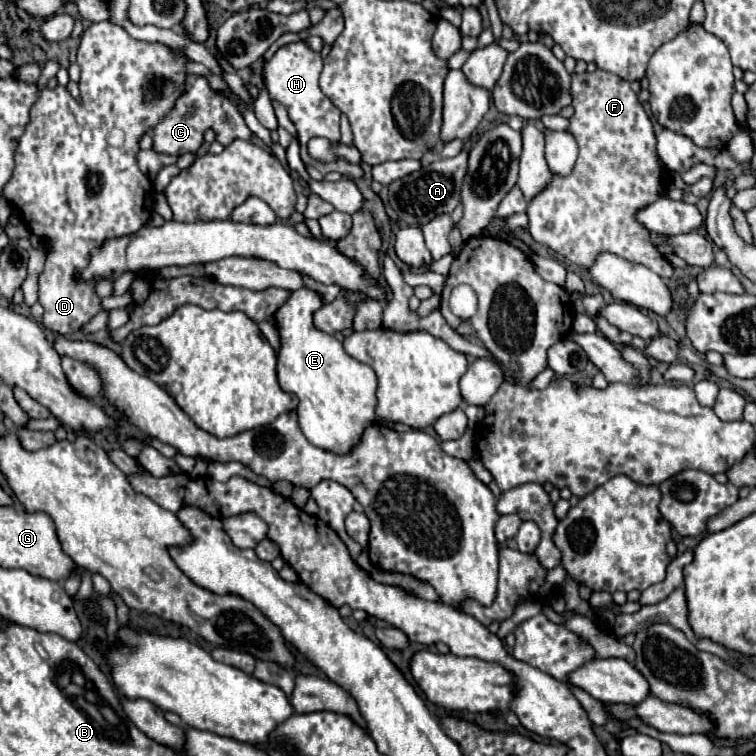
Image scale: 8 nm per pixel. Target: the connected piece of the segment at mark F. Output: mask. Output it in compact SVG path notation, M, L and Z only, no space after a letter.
M596 69L594 73L574 73L572 75L572 107L576 109L574 117L570 119L570 133L578 141L580 153L578 161L574 165L574 171L568 177L552 177L552 183L536 195L536 199L528 205L528 229L532 237L560 253L562 257L570 259L572 263L578 263L582 267L590 267L594 263L594 257L600 251L610 251L622 259L628 259L632 263L646 265L654 273L658 273L662 279L672 277L672 265L656 251L654 245L648 243L648 231L634 219L634 213L656 201L662 191L666 189L668 171L664 169L662 161L656 155L656 137L652 129L652 121L638 103L636 93L630 89L630 83L608 73L602 69Z

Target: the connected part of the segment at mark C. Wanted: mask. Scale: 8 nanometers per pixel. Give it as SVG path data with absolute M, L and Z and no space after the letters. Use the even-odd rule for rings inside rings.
M196 77L194 83L176 99L176 105L170 113L164 115L164 119L152 129L154 145L152 149L156 153L164 155L184 155L184 153L196 153L204 143L204 133L212 129L216 133L216 141L224 147L230 145L234 139L252 141L254 133L248 129L244 115L238 111L238 105L226 97L214 91L206 77Z

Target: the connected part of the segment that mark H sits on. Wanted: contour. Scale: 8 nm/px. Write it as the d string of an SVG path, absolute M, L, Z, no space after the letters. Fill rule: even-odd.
M304 41L292 43L292 45L286 45L286 47L278 49L276 55L270 61L266 61L264 69L262 69L264 87L266 87L268 95L270 95L270 99L278 101L288 111L290 121L296 125L296 137L300 141L300 155L302 155L304 165L312 165L324 175L330 173L330 171L338 171L344 177L362 179L364 171L362 171L360 165L352 165L352 163L346 163L346 161L336 161L336 163L330 163L330 165L322 165L318 161L312 161L306 155L306 143L308 143L308 139L312 139L316 135L318 137L328 137L330 141L338 141L340 139L340 127L338 127L340 125L340 111L322 93L322 89L318 85L320 73L322 73L322 57L318 53L314 53L312 49L308 49Z

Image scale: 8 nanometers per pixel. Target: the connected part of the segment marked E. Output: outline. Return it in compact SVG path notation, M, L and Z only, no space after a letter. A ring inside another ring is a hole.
M298 289L298 291L290 293L288 301L284 301L284 305L280 305L280 309L274 313L274 321L278 325L278 335L280 335L278 383L284 391L294 393L300 399L296 413L298 413L300 429L306 435L306 439L312 445L322 447L326 451L348 453L358 443L362 431L376 421L374 407L376 407L378 381L376 381L376 373L372 371L370 365L364 365L364 363L352 359L334 335L328 335L328 333L316 329L314 313L320 309L320 305L322 305L322 299L316 291Z

